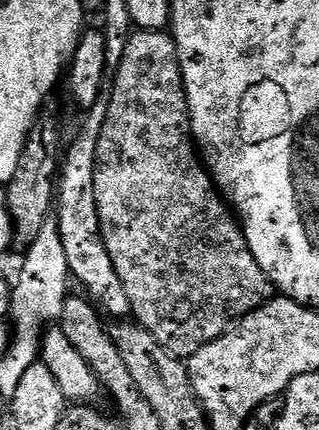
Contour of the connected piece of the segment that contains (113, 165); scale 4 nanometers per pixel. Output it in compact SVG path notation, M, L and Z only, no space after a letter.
M137 29L127 41L99 135L94 189L103 241L126 290L132 318L178 359L188 360L203 345L224 335L237 320L274 298L273 282L255 261L240 222L199 158L189 125L177 42L168 30Z

